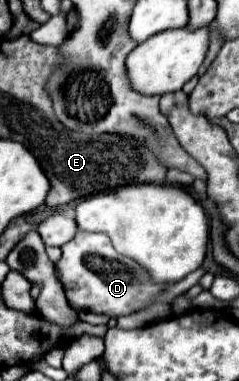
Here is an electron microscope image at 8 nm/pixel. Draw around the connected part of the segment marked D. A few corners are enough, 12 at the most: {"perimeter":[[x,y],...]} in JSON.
{"perimeter":[[78,231],[56,271],[76,311],[110,319],[166,289],[106,233]]}

